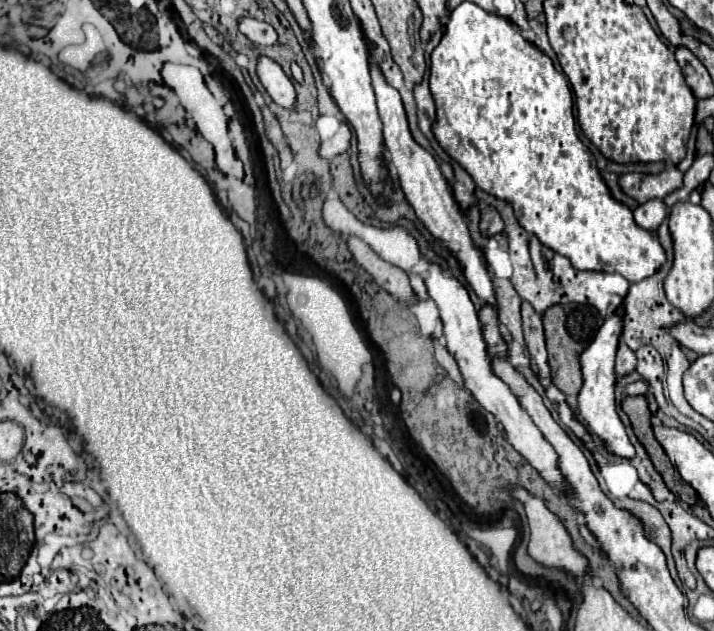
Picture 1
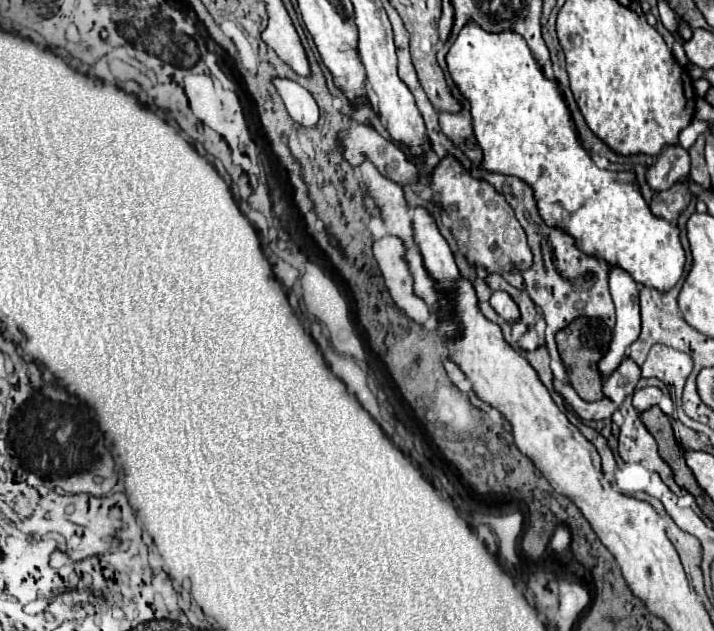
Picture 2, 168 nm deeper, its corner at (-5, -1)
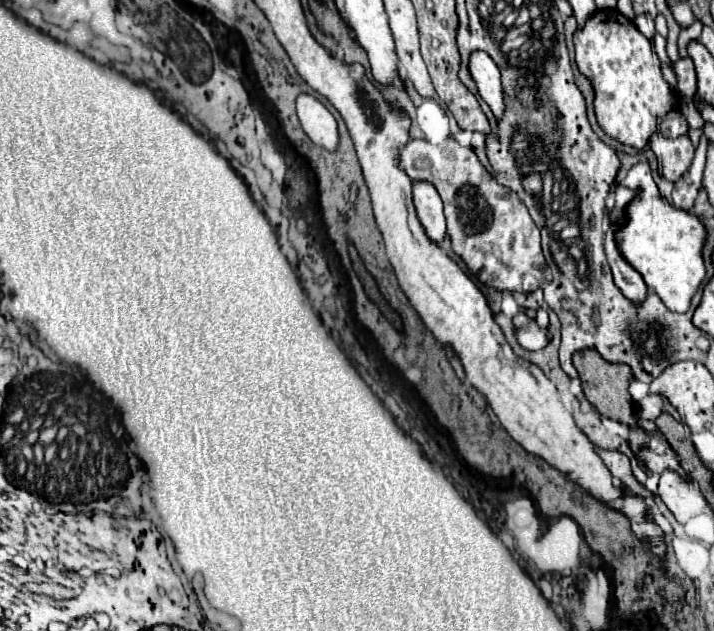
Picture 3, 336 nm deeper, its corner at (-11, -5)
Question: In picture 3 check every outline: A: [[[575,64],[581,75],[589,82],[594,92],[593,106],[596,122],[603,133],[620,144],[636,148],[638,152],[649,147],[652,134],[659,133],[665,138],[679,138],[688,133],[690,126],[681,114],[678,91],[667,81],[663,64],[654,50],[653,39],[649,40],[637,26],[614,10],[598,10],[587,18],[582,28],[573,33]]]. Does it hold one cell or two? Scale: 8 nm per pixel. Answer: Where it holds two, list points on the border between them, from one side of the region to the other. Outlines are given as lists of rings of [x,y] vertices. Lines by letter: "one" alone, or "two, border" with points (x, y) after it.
A: two, border (678, 110), (673, 109), (662, 118), (658, 123), (658, 132)

